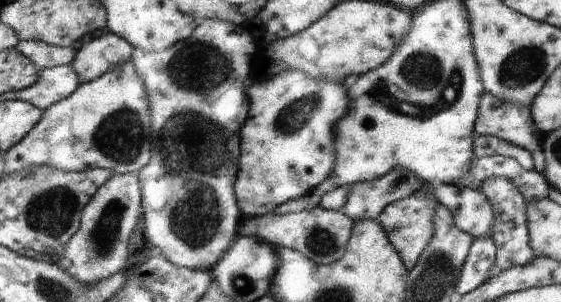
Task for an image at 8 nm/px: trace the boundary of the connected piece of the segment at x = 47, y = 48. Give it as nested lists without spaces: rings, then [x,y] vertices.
[[[22,40],[17,47],[42,70],[66,66],[76,57],[76,49],[58,46],[49,42]]]

